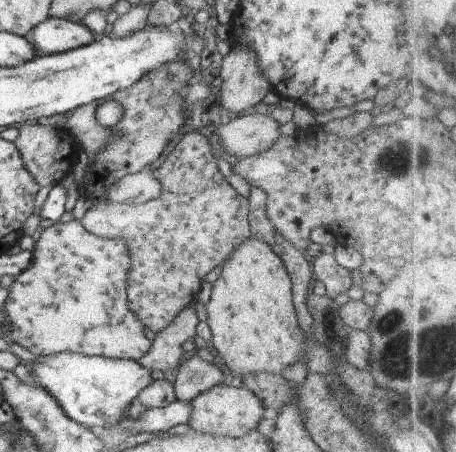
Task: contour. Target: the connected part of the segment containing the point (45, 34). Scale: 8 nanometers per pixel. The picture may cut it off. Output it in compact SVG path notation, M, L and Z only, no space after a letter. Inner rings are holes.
M48 18L35 25L26 38L39 56L68 51L95 39L93 33L81 22L75 23L64 18Z

